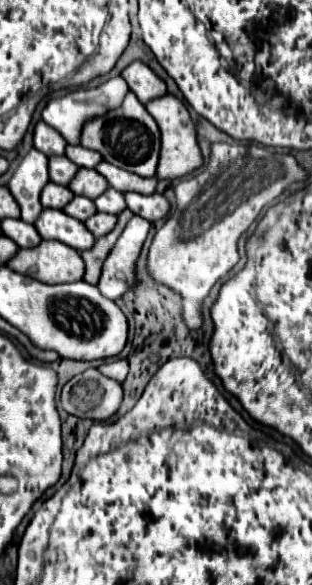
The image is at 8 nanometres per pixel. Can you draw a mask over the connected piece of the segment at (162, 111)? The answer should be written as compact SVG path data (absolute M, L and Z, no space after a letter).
M168 93L160 99L152 99L146 105L146 109L156 119L160 133L162 133L162 149L160 149L160 163L158 163L156 177L158 179L178 179L178 177L184 177L184 175L192 173L194 169L198 169L204 163L204 157L202 157L200 147L198 147L196 127L188 115L186 105Z

